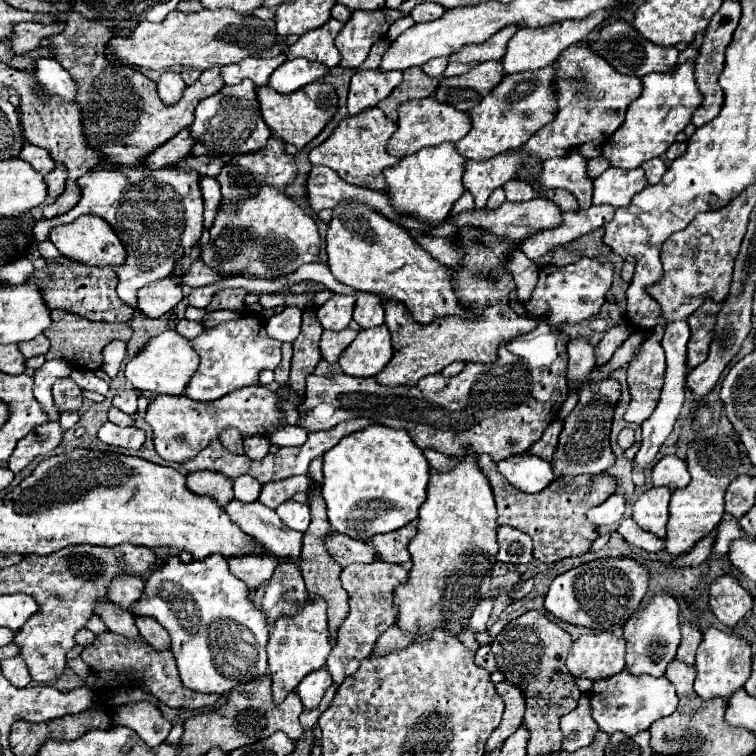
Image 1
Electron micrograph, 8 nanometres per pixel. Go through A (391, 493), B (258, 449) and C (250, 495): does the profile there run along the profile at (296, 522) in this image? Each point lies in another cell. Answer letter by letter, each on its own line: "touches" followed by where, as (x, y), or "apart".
A: apart
B: apart
C: apart

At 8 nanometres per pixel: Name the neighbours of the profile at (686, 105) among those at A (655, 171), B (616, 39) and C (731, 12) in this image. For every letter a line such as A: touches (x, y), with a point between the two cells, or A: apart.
A: touches (651, 159)
B: touches (662, 72)
C: touches (694, 76)

